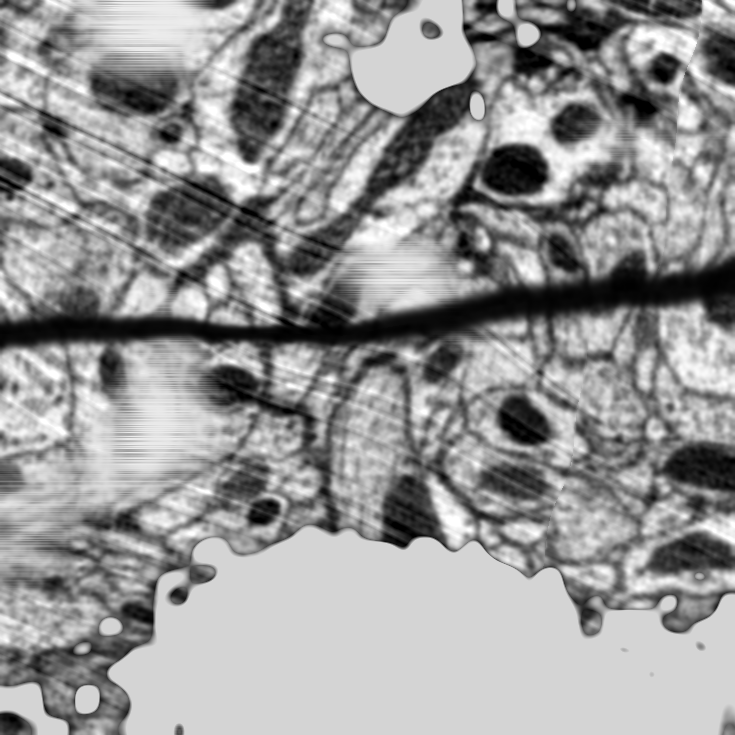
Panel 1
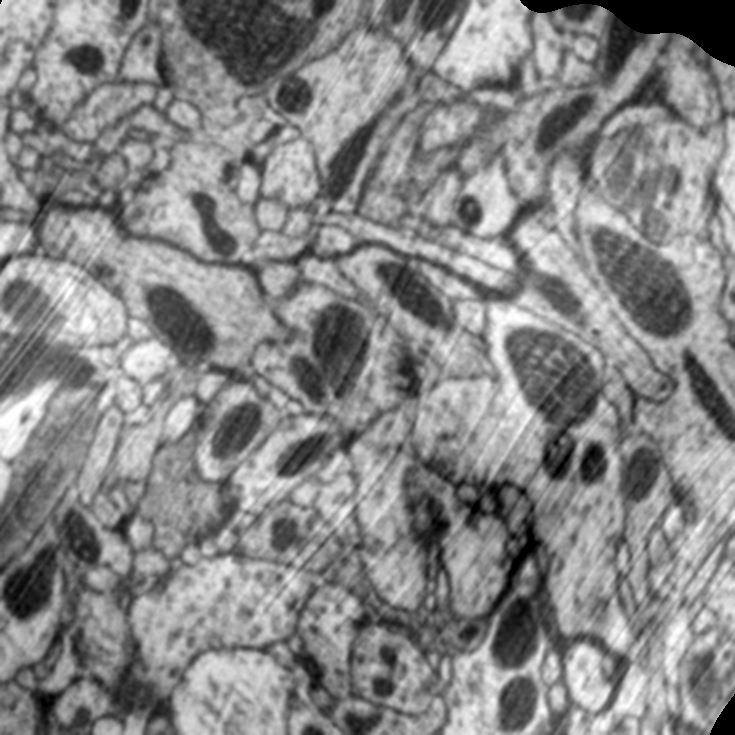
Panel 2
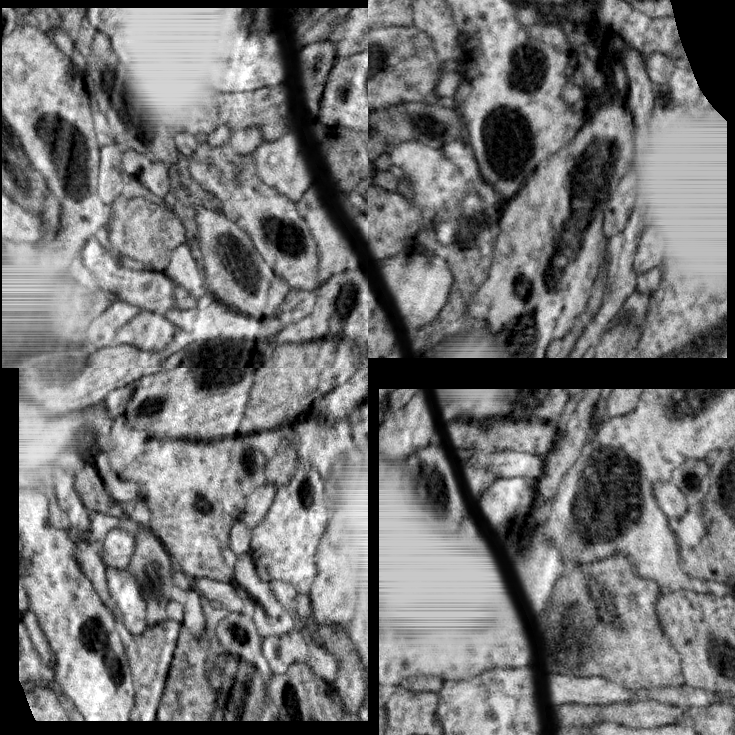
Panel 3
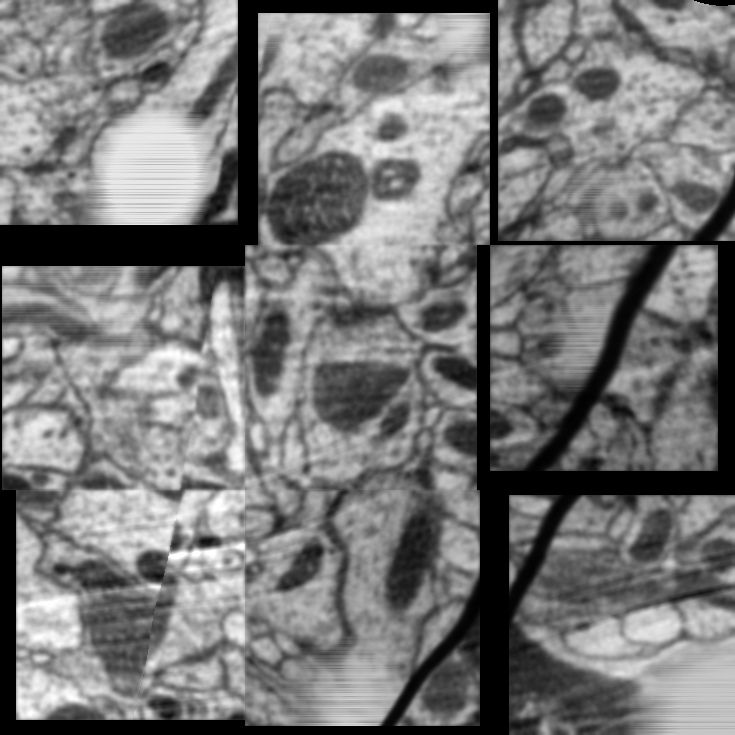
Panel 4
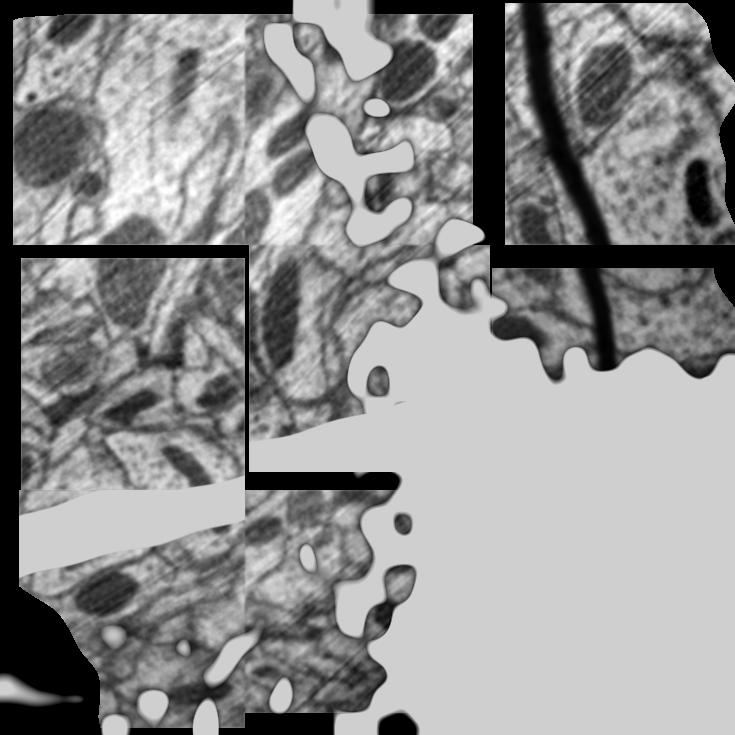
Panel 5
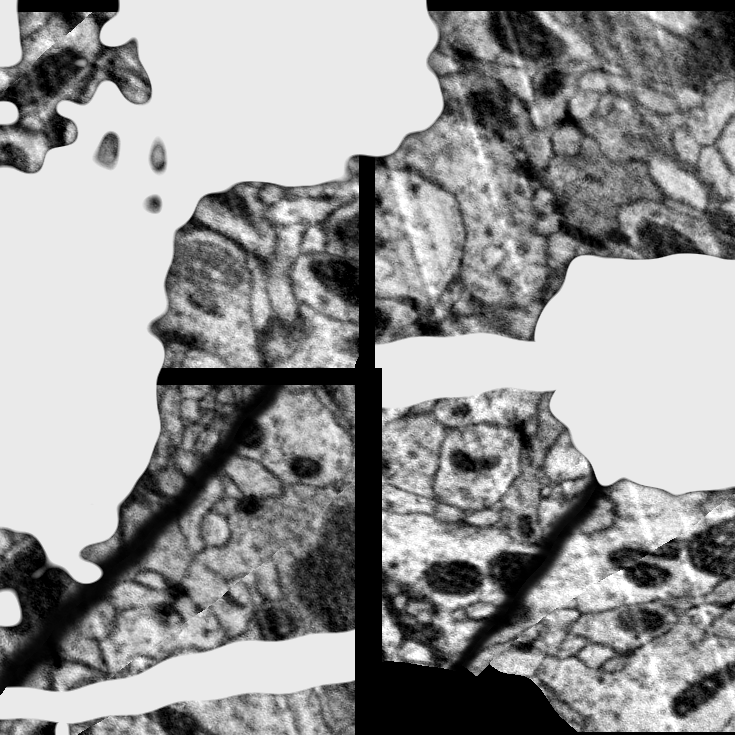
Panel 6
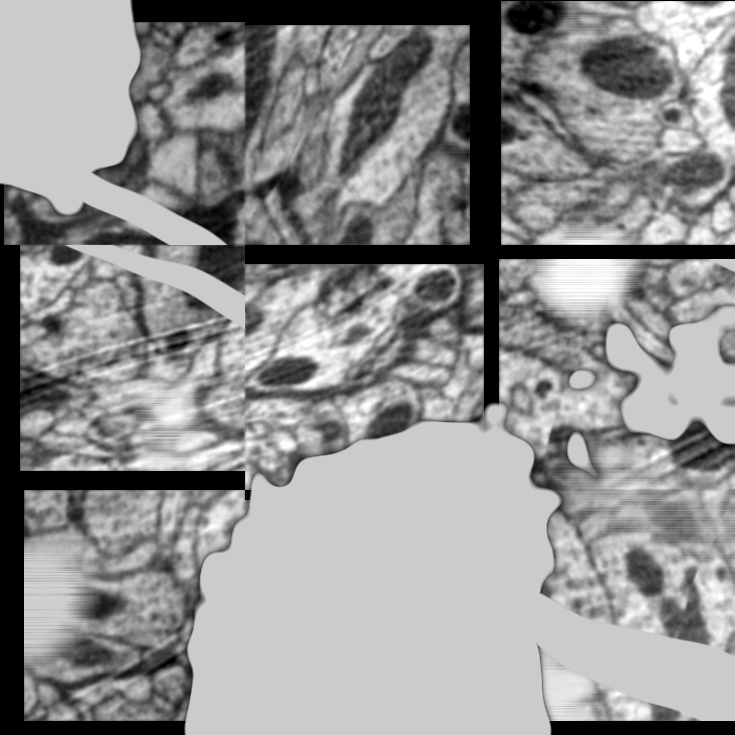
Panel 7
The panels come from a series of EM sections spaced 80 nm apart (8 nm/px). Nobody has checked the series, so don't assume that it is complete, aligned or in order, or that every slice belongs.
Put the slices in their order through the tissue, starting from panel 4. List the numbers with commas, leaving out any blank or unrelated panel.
4, 2, 6, 5, 3, 1, 7

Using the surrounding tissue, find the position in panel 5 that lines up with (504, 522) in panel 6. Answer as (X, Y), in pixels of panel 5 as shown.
(454, 92)

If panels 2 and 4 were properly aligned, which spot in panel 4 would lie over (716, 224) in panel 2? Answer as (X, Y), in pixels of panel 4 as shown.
(69, 155)

